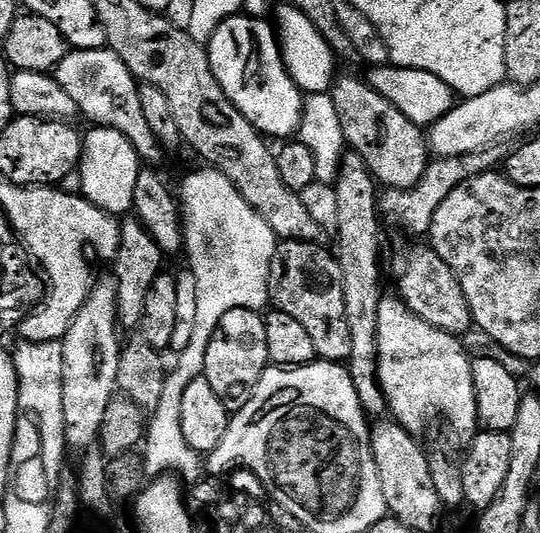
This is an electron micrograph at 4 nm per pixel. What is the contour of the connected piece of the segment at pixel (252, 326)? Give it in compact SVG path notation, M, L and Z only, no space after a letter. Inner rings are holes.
M233 309L220 319L220 327L216 327L212 343L208 343L202 376L208 379L212 391L216 391L220 403L224 403L231 414L236 414L248 403L248 399L254 397L256 387L270 364L265 316L257 309Z

